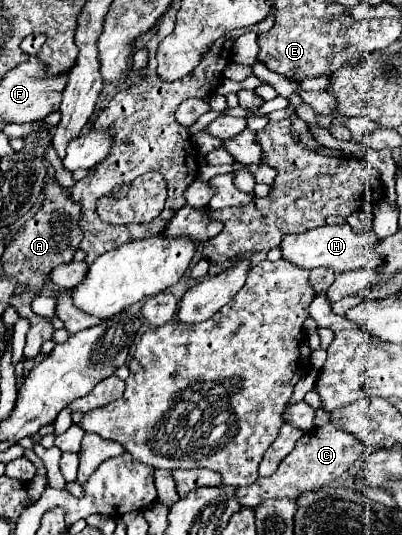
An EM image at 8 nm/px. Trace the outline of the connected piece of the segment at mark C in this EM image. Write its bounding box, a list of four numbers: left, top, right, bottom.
[237,423,365,507]

